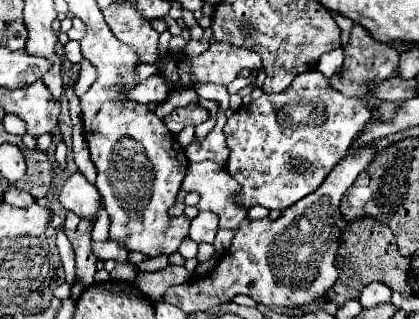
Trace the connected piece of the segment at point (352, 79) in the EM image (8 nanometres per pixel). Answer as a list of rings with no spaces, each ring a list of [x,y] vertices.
[[[355,25],[351,29],[351,37],[347,41],[347,45],[343,47],[345,51],[345,63],[343,63],[343,75],[335,75],[335,79],[331,79],[331,85],[341,91],[347,97],[363,97],[367,101],[369,107],[375,105],[375,99],[371,99],[371,95],[367,95],[367,87],[371,87],[371,83],[379,83],[379,79],[389,79],[391,75],[397,75],[397,63],[399,63],[399,51],[389,47],[387,43],[375,41],[371,35],[367,35],[367,31],[359,25]]]

